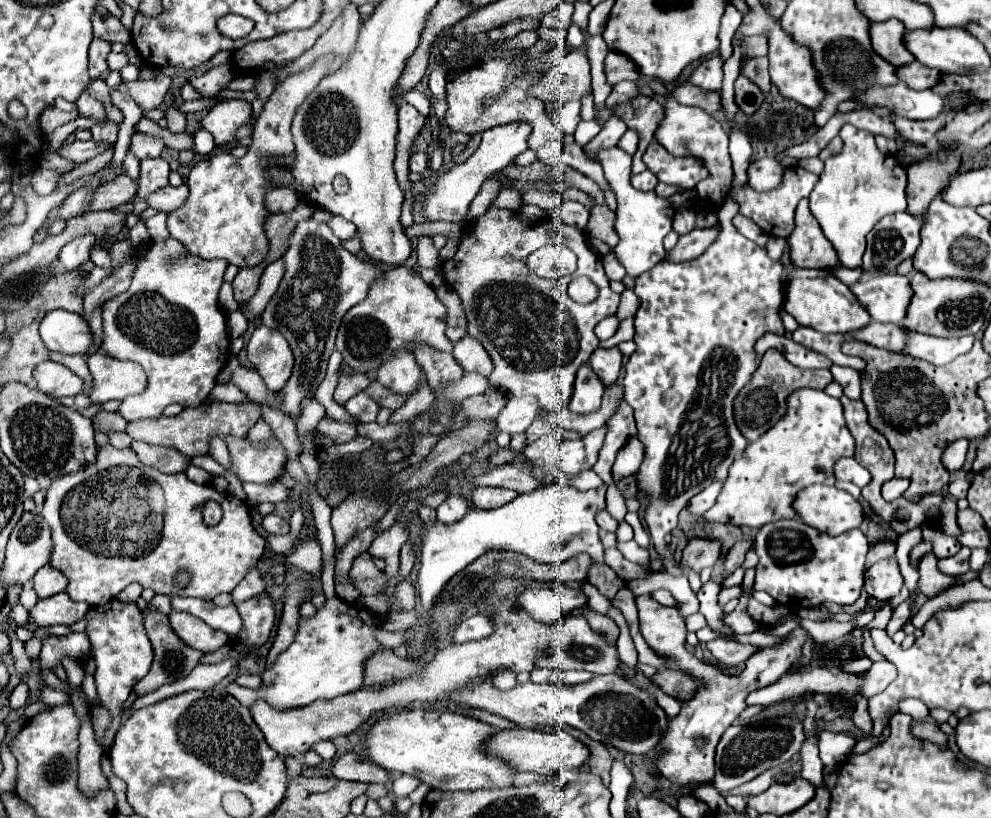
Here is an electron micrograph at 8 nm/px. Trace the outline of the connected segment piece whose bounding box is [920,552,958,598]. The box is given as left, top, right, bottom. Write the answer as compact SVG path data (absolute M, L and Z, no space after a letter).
M926 552L920 558L920 590L928 598L934 598L948 590L952 584L956 584L958 576L950 576L938 570L938 558L934 552Z

